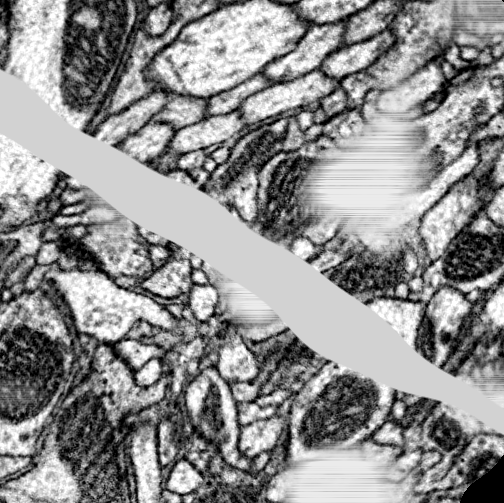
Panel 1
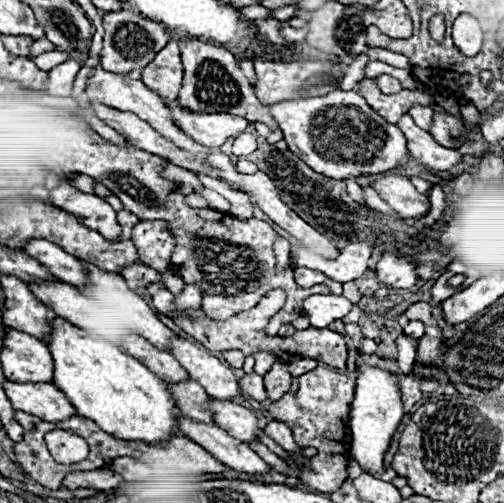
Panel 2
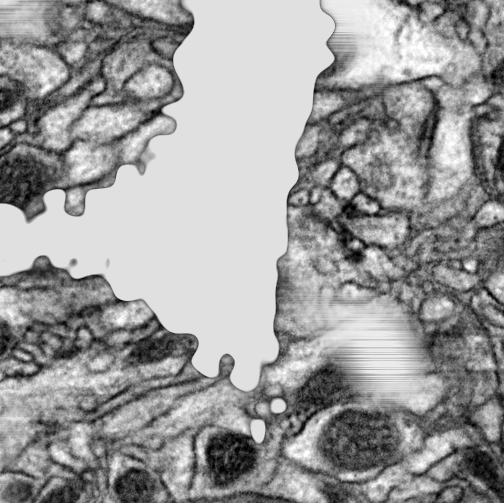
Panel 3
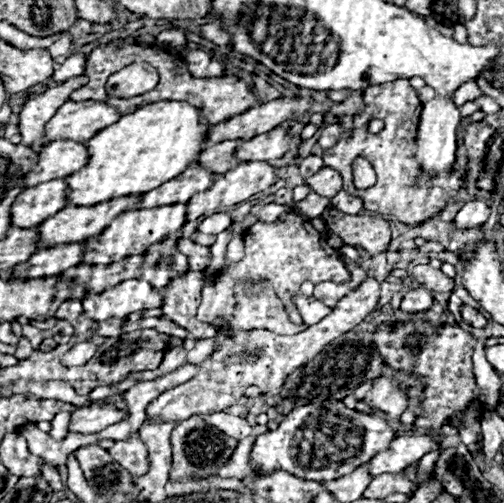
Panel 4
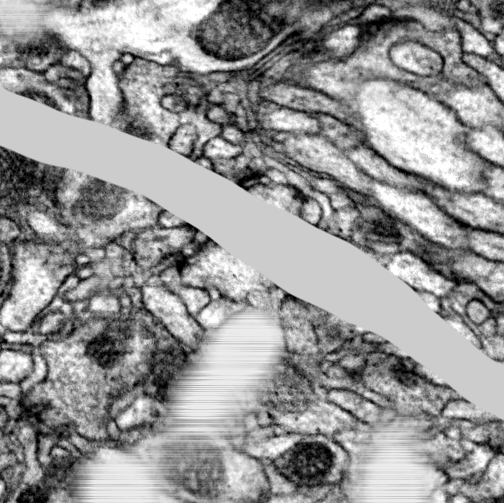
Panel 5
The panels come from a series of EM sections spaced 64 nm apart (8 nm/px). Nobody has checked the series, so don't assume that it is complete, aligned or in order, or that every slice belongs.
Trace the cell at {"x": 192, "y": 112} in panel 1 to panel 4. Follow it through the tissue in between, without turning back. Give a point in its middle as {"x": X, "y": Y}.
{"x": 221, "y": 157}

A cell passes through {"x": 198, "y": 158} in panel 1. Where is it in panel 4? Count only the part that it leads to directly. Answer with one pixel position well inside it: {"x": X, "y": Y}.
{"x": 311, "y": 164}

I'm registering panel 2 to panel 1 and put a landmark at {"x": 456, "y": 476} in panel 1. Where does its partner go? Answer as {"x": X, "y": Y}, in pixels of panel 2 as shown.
{"x": 387, "y": 5}

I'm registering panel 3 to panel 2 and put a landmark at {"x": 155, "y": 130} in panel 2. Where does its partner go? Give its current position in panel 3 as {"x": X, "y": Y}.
{"x": 176, "y": 407}

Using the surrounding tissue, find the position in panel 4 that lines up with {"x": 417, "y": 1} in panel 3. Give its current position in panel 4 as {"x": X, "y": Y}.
{"x": 403, "y": 0}

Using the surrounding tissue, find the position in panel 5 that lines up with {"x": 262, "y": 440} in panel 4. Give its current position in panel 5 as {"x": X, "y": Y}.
{"x": 249, "y": 461}

